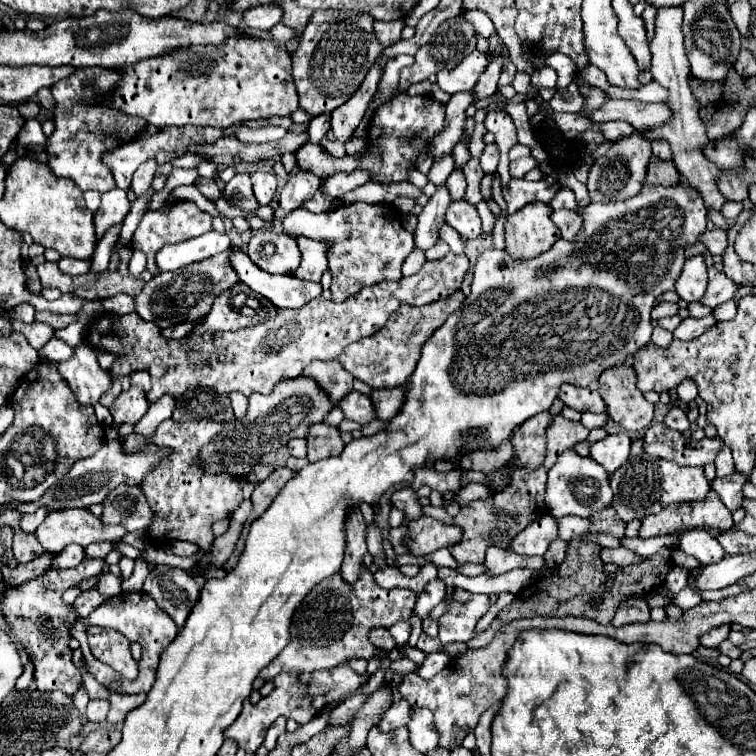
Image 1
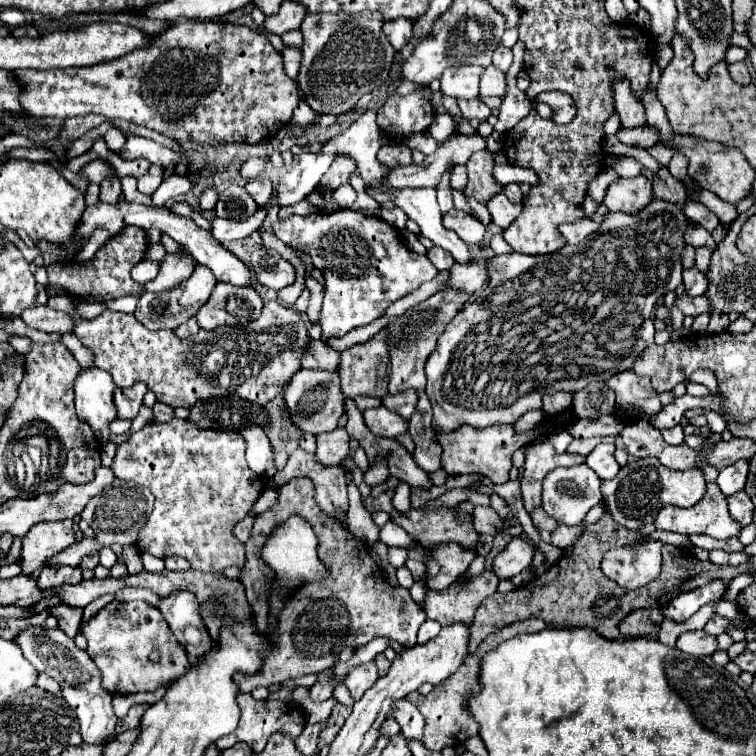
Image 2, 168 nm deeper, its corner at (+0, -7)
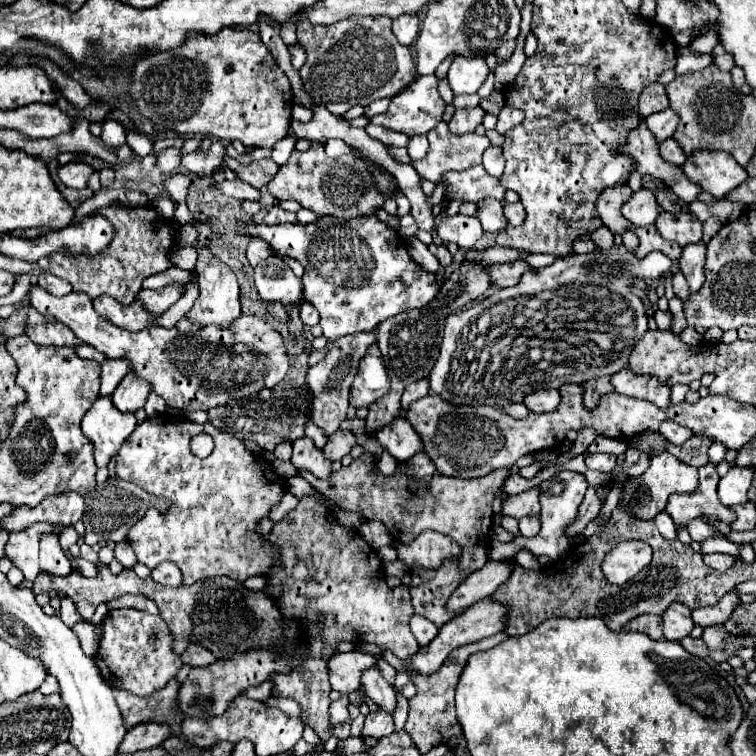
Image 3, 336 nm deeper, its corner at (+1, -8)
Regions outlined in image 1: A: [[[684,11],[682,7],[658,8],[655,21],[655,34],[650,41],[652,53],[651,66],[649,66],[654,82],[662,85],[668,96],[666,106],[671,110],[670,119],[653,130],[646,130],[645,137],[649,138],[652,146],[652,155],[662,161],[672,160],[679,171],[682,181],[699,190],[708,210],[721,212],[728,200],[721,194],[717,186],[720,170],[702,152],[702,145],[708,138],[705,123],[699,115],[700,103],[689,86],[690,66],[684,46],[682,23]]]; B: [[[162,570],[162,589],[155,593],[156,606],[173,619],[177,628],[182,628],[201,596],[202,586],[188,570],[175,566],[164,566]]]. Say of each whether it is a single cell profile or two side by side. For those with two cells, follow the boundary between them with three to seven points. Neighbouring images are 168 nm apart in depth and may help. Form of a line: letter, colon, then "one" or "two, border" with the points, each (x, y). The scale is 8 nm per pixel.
A: two, border (651, 142), (655, 138), (663, 138), (670, 147), (672, 159)
B: one

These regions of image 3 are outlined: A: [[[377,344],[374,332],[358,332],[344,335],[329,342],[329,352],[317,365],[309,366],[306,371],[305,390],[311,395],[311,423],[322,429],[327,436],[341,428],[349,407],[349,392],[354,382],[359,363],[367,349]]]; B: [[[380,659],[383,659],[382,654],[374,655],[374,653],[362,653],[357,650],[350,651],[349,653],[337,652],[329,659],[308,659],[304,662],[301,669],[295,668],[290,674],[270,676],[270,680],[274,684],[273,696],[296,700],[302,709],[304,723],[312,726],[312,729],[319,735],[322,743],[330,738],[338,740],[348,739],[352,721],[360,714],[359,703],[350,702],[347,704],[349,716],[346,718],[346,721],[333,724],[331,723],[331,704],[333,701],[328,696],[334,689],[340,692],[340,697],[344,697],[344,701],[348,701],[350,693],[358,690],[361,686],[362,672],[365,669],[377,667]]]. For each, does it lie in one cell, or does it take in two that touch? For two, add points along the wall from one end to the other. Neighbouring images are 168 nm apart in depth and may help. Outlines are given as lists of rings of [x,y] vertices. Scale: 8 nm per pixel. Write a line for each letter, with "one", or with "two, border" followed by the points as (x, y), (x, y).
A: one
B: two, border (327, 659), (326, 668), (329, 685), (332, 689)

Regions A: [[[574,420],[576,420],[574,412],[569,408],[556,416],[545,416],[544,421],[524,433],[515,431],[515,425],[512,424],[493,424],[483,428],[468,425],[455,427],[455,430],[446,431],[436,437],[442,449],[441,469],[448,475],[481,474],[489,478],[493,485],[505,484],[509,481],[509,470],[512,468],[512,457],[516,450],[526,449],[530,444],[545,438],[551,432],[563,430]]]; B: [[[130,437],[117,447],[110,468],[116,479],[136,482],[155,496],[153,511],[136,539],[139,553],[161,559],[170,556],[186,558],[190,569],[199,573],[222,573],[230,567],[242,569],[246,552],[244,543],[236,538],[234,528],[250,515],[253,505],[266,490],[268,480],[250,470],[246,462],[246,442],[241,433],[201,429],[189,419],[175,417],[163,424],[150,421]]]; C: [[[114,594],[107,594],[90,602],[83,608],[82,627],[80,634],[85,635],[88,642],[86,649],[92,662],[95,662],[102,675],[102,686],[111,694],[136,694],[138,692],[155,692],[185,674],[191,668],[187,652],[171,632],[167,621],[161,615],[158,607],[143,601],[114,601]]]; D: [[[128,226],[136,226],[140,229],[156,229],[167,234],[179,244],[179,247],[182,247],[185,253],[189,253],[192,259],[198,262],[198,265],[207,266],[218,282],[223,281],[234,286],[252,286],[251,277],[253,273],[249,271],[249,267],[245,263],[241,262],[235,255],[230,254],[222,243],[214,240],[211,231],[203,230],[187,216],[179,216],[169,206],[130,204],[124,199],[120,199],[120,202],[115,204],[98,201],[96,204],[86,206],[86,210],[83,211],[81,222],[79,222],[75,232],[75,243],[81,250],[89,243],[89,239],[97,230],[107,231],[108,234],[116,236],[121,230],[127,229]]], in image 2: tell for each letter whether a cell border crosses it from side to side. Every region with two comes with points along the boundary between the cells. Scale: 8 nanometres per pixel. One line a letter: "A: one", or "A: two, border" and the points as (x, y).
A: one
B: one
C: two, border (113, 601), (111, 600), (104, 605), (82, 625)
D: one

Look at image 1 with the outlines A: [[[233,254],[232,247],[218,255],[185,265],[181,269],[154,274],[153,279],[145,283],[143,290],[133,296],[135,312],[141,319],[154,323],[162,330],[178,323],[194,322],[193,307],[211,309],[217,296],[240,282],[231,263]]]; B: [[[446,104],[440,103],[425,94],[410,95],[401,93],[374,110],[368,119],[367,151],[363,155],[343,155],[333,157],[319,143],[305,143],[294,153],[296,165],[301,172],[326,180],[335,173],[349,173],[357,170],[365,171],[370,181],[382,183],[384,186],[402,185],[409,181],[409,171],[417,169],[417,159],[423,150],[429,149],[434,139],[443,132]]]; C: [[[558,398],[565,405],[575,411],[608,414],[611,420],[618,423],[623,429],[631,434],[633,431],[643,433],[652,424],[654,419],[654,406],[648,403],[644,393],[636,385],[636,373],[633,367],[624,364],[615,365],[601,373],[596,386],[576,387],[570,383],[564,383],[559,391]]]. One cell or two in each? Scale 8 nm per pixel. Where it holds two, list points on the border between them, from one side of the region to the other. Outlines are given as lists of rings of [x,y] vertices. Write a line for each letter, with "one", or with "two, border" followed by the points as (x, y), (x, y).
A: one
B: one
C: two, border (596, 385), (596, 391), (606, 405), (608, 413)

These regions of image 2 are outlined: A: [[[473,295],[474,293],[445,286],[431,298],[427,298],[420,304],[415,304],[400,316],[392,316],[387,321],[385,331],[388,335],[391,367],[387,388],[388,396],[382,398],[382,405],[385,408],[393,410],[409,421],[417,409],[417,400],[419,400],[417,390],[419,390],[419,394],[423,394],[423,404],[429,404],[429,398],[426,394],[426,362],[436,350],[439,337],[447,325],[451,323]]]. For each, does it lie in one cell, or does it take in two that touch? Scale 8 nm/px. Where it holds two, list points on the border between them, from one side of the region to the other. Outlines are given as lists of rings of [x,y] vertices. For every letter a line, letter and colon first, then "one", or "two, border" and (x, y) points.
A: two, border (416, 390), (407, 388), (402, 392), (388, 395)

